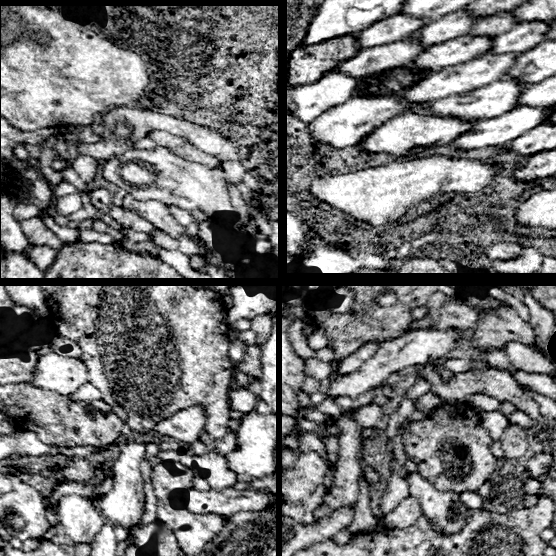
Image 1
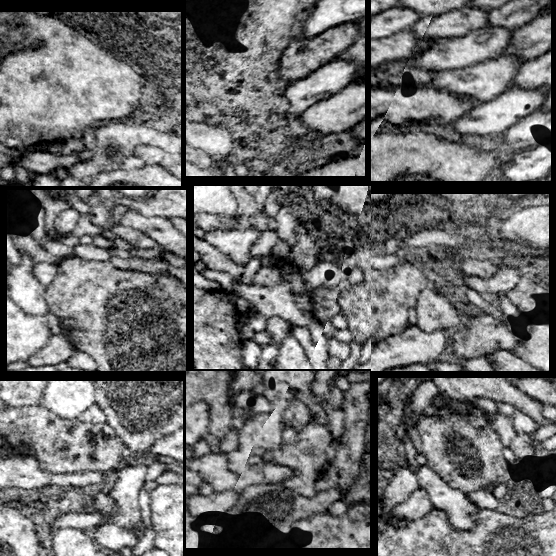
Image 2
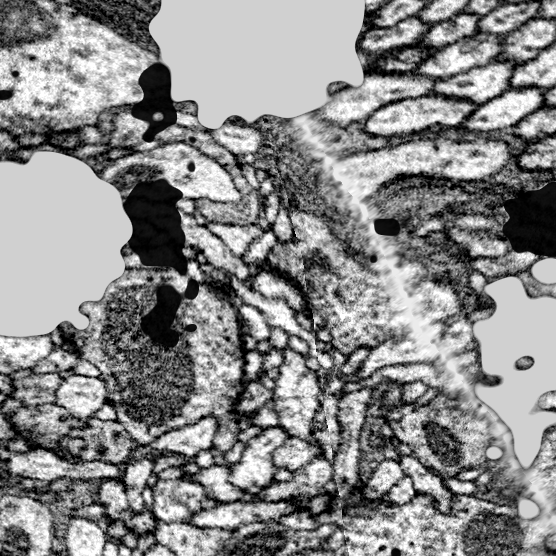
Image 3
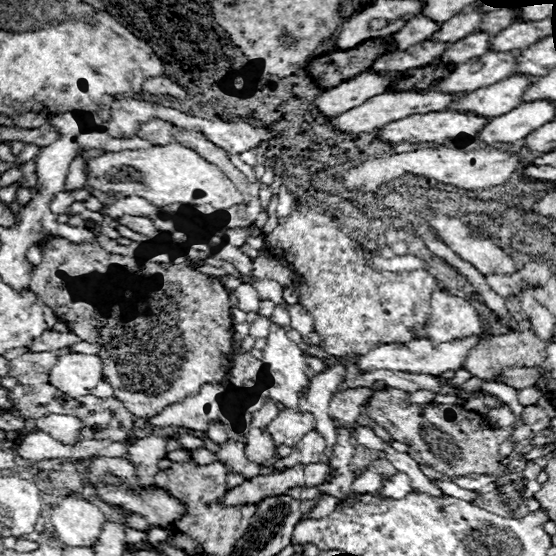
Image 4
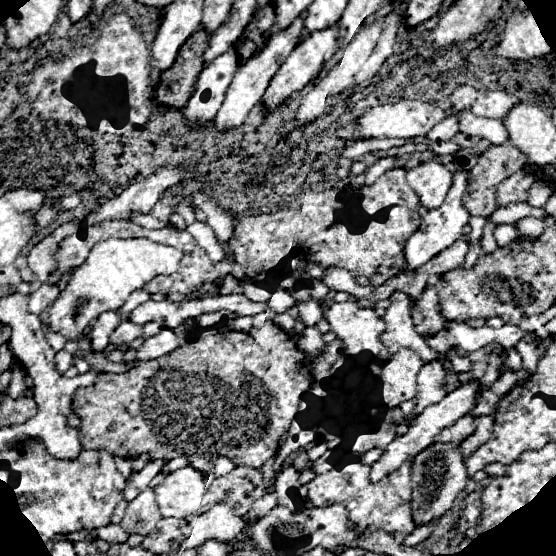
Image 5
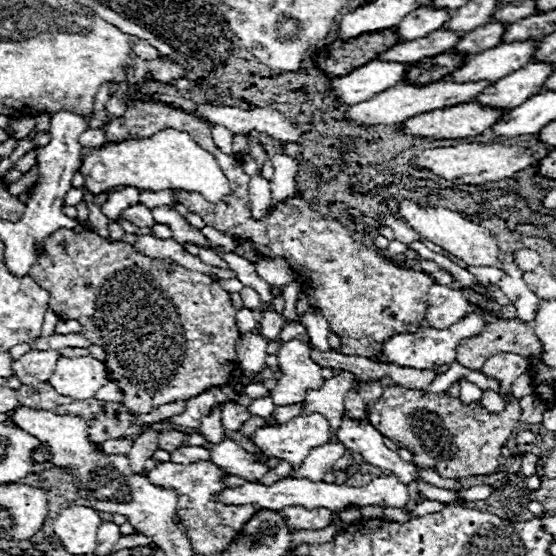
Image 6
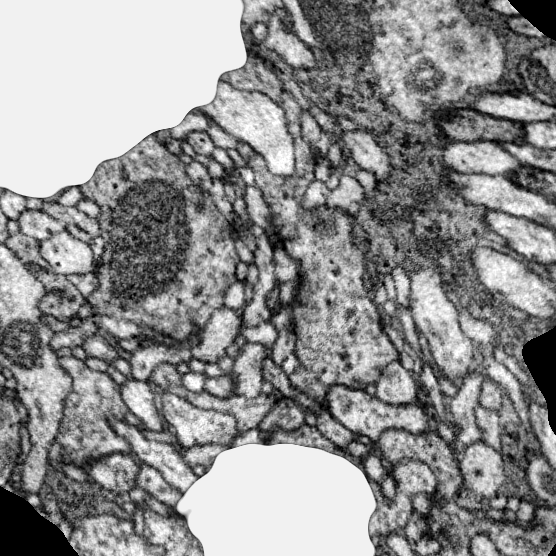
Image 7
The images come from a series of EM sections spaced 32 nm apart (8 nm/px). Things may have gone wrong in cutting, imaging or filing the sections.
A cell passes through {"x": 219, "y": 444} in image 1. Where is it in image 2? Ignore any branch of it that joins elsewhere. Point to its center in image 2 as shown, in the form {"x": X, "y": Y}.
{"x": 230, "y": 443}

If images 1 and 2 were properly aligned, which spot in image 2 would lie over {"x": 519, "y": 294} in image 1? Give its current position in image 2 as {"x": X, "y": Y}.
{"x": 498, "y": 302}

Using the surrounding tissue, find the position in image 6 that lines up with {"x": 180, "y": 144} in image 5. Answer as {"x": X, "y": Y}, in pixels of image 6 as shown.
{"x": 299, "y": 107}

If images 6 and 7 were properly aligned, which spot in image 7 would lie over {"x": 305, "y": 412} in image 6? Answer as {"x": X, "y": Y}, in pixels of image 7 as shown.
{"x": 222, "y": 410}

